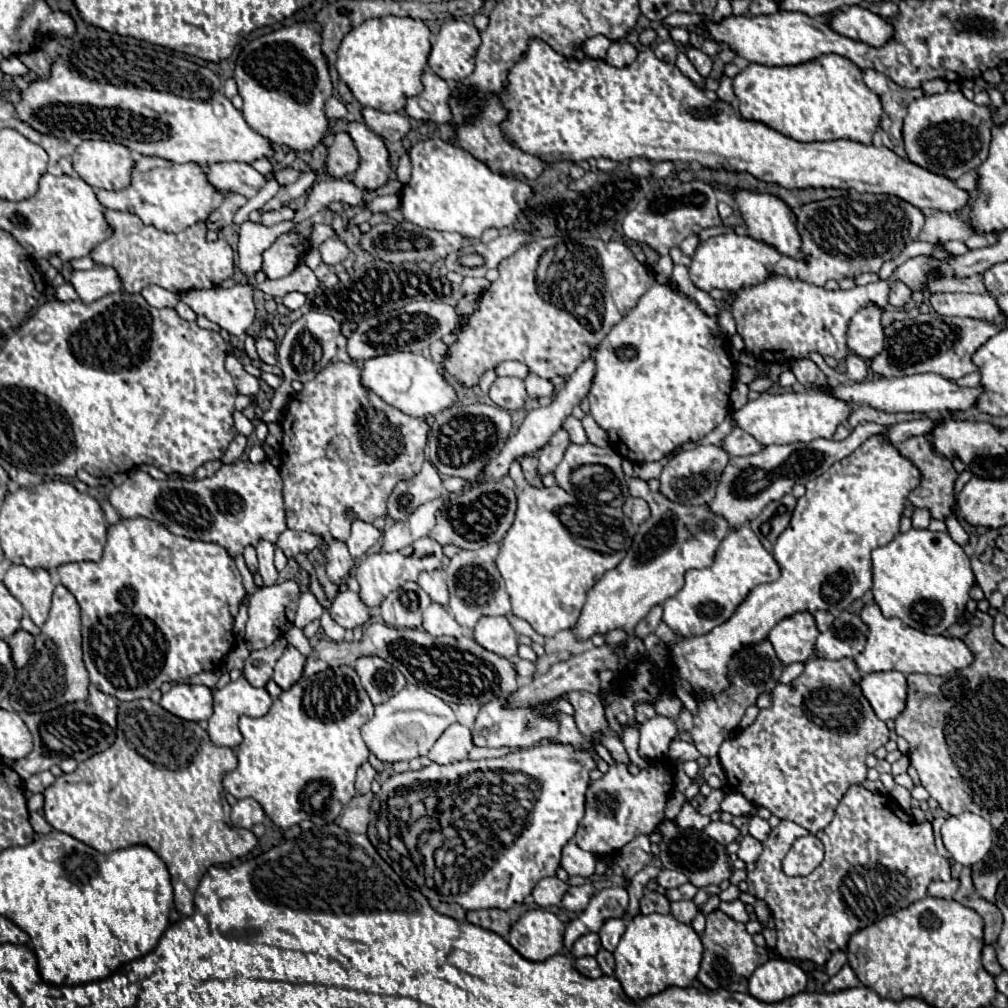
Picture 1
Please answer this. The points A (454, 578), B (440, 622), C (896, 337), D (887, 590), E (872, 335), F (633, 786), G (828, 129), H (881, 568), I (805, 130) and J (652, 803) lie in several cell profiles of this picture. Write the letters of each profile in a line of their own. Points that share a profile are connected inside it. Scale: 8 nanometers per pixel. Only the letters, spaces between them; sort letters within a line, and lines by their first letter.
A
B
C
D H
E
F J
G I

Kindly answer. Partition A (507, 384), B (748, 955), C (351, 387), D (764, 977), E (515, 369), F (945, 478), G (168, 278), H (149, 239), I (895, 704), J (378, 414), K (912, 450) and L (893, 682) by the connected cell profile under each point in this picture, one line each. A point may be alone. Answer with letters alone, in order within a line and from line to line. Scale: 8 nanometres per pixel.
A
B
C J
D
E
F K
G H
I L

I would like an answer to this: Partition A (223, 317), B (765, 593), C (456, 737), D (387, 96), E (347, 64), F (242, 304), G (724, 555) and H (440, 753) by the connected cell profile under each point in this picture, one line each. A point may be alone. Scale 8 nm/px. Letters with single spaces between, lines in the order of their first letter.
A F
B
C H
D E
G

